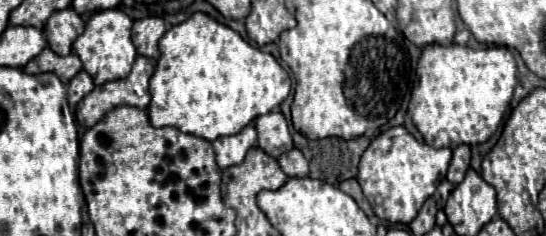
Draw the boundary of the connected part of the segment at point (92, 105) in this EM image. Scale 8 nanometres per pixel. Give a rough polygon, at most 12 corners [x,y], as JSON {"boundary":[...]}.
{"boundary":[[136,56],[126,78],[96,86],[76,108],[92,128],[116,106],[150,104],[154,62]]}

